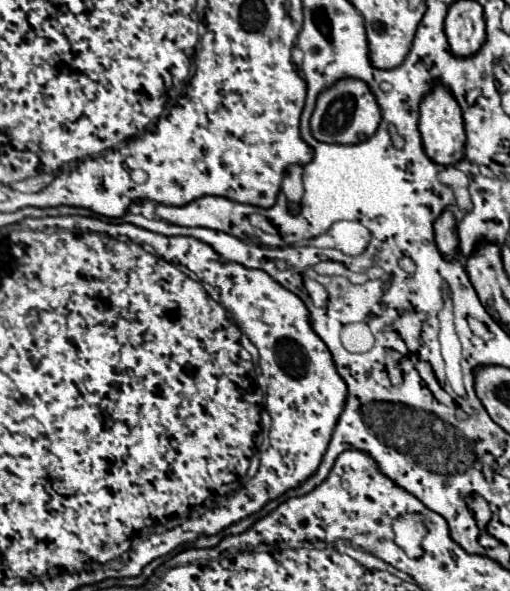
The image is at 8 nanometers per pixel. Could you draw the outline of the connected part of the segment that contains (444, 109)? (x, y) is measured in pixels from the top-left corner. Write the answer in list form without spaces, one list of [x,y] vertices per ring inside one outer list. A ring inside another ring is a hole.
[[[437,85],[421,103],[421,119],[419,119],[419,131],[423,139],[423,147],[427,157],[433,163],[451,167],[457,165],[465,157],[465,129],[463,129],[463,117],[457,101],[451,97],[449,89],[443,89],[443,85]]]

